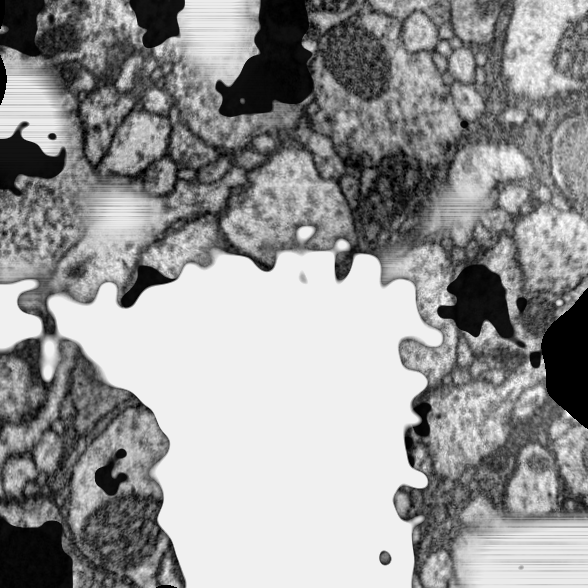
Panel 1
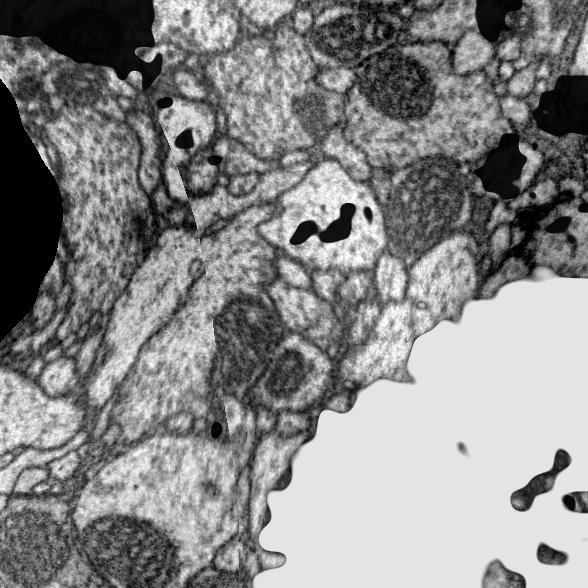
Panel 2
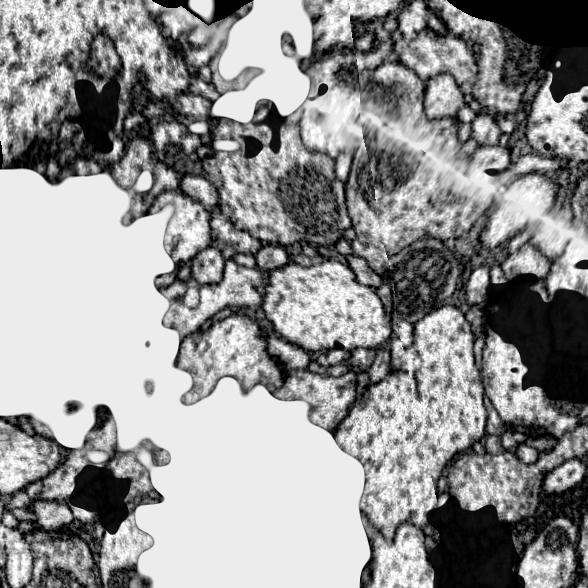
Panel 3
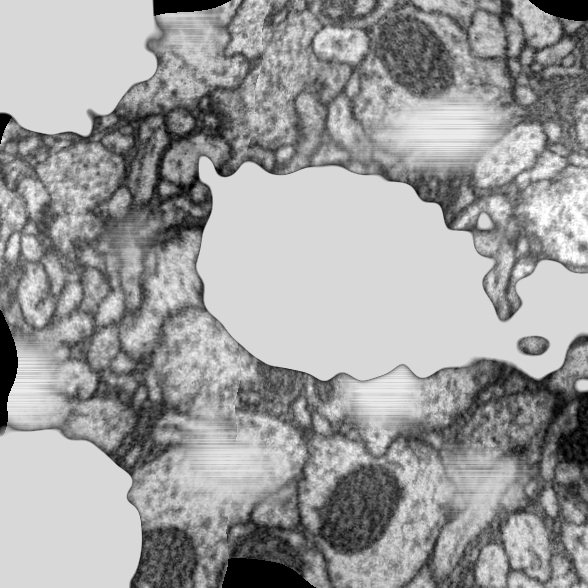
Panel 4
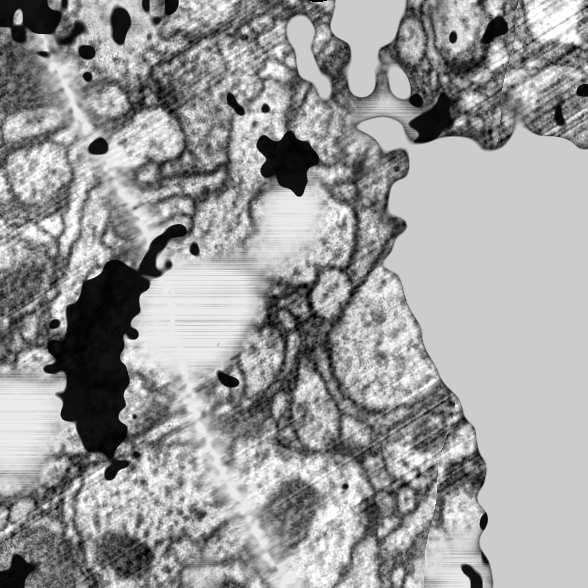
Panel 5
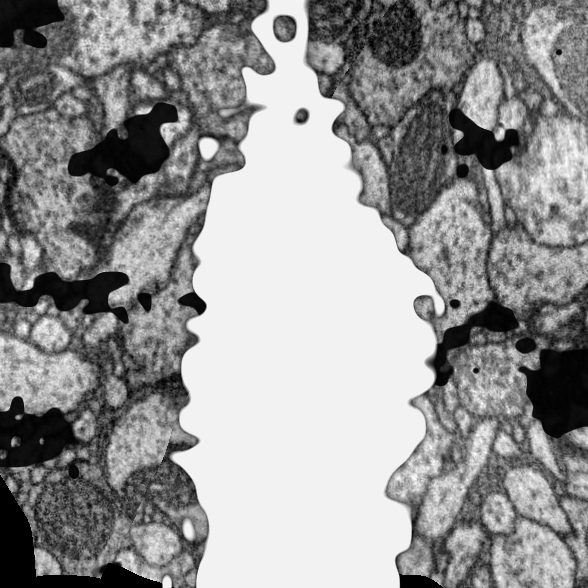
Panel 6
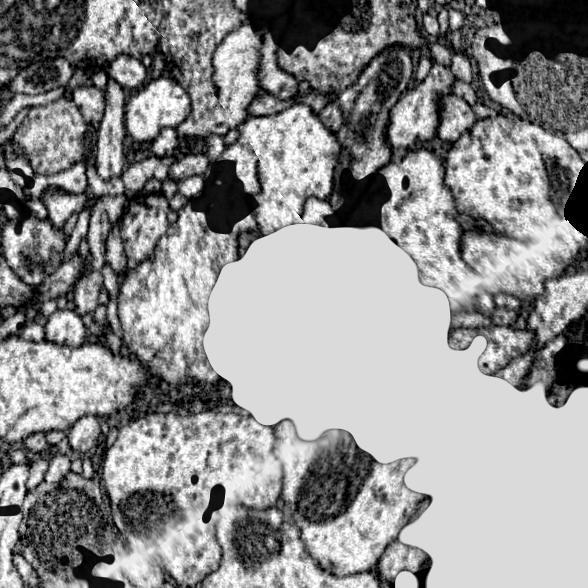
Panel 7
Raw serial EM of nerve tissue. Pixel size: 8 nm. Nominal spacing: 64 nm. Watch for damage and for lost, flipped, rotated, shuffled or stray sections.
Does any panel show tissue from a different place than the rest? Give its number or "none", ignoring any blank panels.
none

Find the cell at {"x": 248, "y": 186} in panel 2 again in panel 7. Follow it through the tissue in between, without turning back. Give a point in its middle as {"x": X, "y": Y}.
{"x": 188, "y": 166}

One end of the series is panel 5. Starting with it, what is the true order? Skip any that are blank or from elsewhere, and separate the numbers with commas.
5, 7, 4, 6, 2, 1, 3

